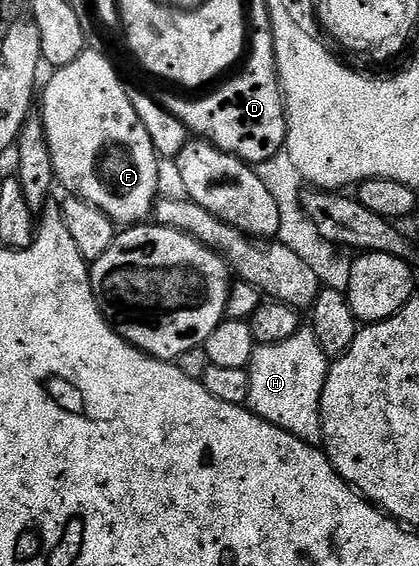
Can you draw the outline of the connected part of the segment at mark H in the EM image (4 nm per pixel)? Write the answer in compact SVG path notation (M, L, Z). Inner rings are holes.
M301 329L289 341L258 344L249 368L249 397L246 406L257 417L293 433L306 443L323 442L323 422L319 416L321 393L325 389L329 359L322 352L311 329Z

